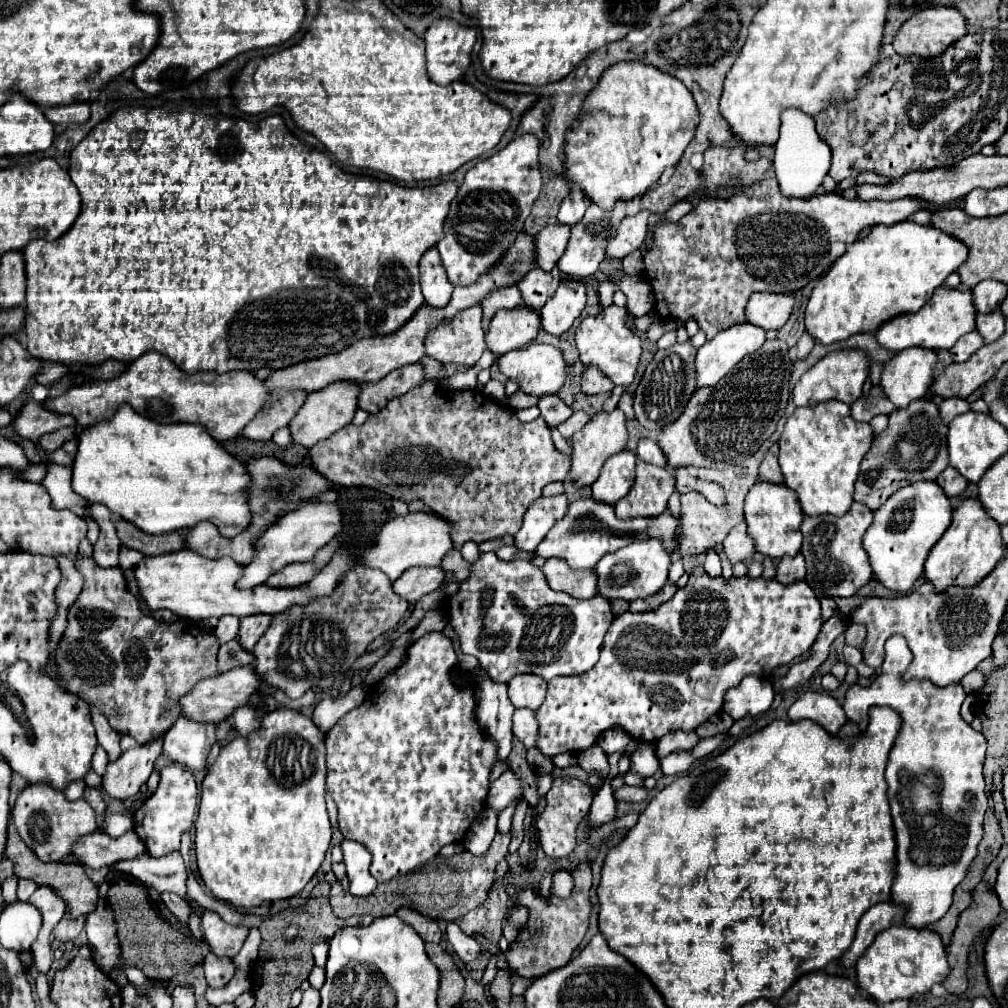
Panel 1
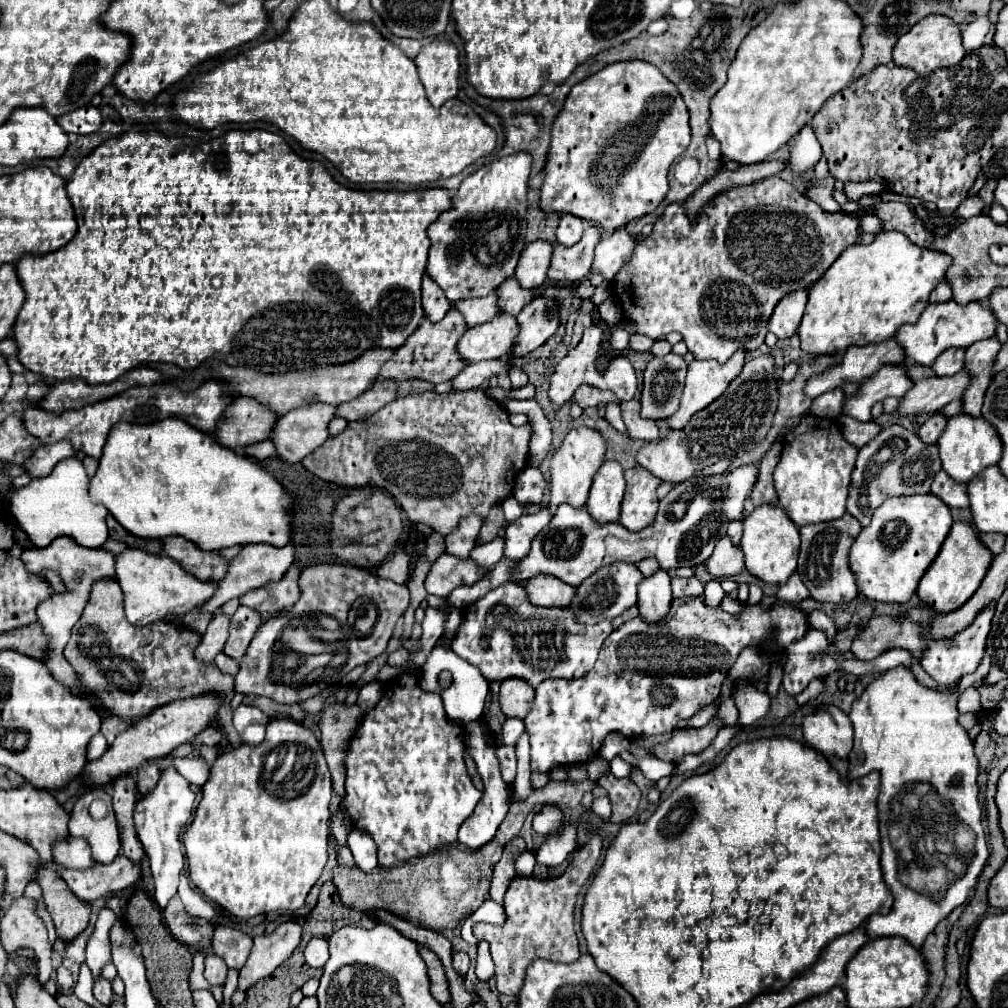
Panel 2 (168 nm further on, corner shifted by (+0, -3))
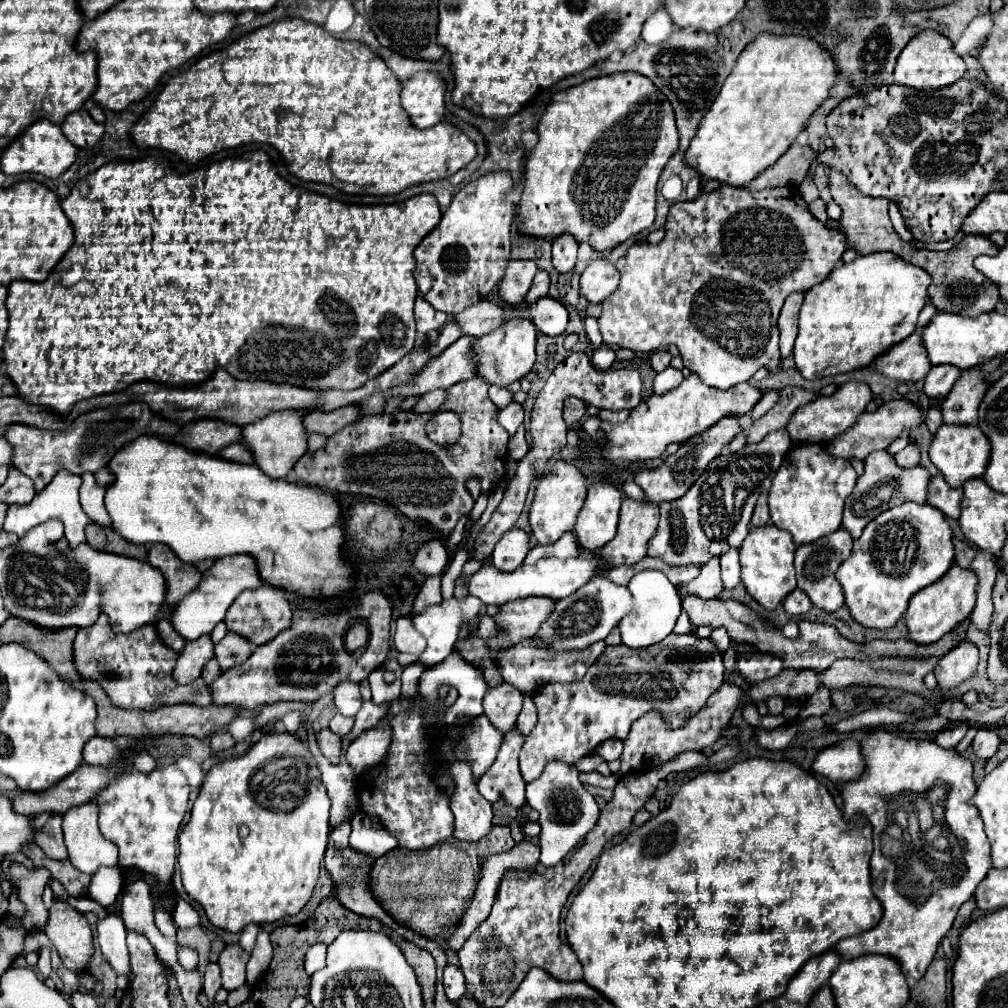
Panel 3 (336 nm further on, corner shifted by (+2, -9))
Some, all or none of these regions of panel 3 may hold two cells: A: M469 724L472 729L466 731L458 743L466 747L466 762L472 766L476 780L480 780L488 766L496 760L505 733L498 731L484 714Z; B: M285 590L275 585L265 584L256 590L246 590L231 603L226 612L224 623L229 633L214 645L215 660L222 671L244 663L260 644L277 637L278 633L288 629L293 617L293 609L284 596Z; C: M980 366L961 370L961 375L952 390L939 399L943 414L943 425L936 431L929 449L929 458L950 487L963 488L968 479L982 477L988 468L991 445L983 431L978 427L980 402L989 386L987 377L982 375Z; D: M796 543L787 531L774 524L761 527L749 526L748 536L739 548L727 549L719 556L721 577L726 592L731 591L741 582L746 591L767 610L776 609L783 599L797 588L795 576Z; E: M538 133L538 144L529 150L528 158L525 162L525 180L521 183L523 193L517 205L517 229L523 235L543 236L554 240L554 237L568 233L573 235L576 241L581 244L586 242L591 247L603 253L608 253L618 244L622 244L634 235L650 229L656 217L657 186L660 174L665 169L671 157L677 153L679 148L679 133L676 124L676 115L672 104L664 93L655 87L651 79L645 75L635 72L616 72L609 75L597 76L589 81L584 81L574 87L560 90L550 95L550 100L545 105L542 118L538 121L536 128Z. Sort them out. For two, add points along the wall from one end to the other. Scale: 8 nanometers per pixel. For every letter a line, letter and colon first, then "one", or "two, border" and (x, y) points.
A: one
B: two, border (229, 632), (233, 630), (243, 634), (256, 646)
C: two, border (944, 424), (960, 425), (976, 425)
D: two, border (739, 548), (738, 562), (741, 581)
E: one

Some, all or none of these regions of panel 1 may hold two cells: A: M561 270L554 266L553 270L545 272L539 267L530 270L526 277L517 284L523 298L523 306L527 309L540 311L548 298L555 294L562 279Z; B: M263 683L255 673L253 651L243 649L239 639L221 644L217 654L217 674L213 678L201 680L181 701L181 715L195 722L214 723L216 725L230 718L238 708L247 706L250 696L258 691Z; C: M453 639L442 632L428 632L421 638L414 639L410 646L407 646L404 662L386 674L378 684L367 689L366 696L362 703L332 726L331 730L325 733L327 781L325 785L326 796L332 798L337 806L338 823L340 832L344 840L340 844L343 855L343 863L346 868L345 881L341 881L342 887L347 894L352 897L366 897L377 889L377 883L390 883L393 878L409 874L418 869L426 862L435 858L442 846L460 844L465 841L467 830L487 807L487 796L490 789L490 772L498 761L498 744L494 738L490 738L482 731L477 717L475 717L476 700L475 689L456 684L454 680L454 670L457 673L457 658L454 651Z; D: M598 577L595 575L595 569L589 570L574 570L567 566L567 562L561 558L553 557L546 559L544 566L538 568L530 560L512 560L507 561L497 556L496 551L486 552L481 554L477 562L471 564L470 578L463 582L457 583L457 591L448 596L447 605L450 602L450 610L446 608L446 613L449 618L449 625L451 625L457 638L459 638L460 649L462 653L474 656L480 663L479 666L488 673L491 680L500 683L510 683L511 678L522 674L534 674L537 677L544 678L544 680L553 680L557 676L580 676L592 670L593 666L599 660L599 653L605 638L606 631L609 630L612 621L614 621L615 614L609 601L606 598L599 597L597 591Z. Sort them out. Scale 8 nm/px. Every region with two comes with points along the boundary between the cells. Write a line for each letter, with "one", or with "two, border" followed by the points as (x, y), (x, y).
A: one
B: two, border (254, 665), (237, 666), (228, 671), (217, 673)
C: two, border (344, 840), (357, 841), (369, 851), (369, 873), (377, 882)
D: two, border (541, 568), (547, 583), (552, 589), (566, 592), (576, 598), (587, 598), (597, 595)

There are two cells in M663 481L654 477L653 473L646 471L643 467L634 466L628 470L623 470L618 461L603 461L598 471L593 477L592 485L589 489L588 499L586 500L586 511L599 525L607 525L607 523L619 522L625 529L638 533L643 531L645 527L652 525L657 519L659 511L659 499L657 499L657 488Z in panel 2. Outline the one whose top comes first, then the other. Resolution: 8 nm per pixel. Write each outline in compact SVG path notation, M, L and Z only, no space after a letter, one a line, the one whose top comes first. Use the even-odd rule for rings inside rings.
M603 461L593 477L586 511L599 525L619 522L626 480L618 461Z
M640 466L624 470L624 478L626 487L619 523L632 533L638 533L657 519L659 499L656 493L663 481Z

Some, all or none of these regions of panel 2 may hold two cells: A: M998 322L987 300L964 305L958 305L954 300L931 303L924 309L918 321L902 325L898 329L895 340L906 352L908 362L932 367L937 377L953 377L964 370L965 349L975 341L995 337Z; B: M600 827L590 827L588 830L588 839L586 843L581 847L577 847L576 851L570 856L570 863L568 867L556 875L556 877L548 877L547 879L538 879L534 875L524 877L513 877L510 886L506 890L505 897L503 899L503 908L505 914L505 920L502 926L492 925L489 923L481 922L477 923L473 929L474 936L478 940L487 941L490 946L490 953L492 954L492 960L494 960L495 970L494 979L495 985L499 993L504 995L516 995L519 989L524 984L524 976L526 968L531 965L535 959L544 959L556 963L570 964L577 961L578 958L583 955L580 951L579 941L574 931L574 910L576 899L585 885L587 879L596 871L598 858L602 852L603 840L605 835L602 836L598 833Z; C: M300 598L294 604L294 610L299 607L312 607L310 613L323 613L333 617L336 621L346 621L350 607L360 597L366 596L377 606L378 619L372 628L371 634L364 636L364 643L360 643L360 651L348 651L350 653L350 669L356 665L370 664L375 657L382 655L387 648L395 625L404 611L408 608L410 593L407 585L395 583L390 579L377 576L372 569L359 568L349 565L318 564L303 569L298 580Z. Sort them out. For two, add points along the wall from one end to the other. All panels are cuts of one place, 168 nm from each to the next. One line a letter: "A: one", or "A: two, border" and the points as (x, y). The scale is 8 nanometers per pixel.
A: two, border (964, 349), (961, 347), (946, 348), (933, 361), (931, 366)
B: one
C: one

